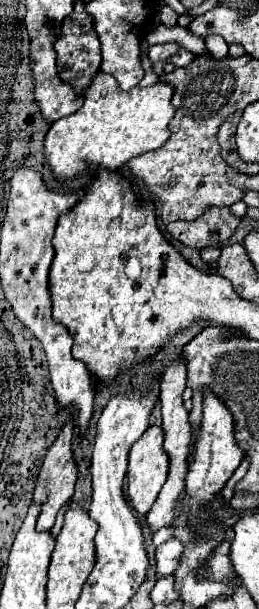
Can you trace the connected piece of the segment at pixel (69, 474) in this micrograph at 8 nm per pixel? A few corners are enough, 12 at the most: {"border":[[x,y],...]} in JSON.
{"border":[[72,422],[48,450],[32,502],[48,532],[74,494]]}

